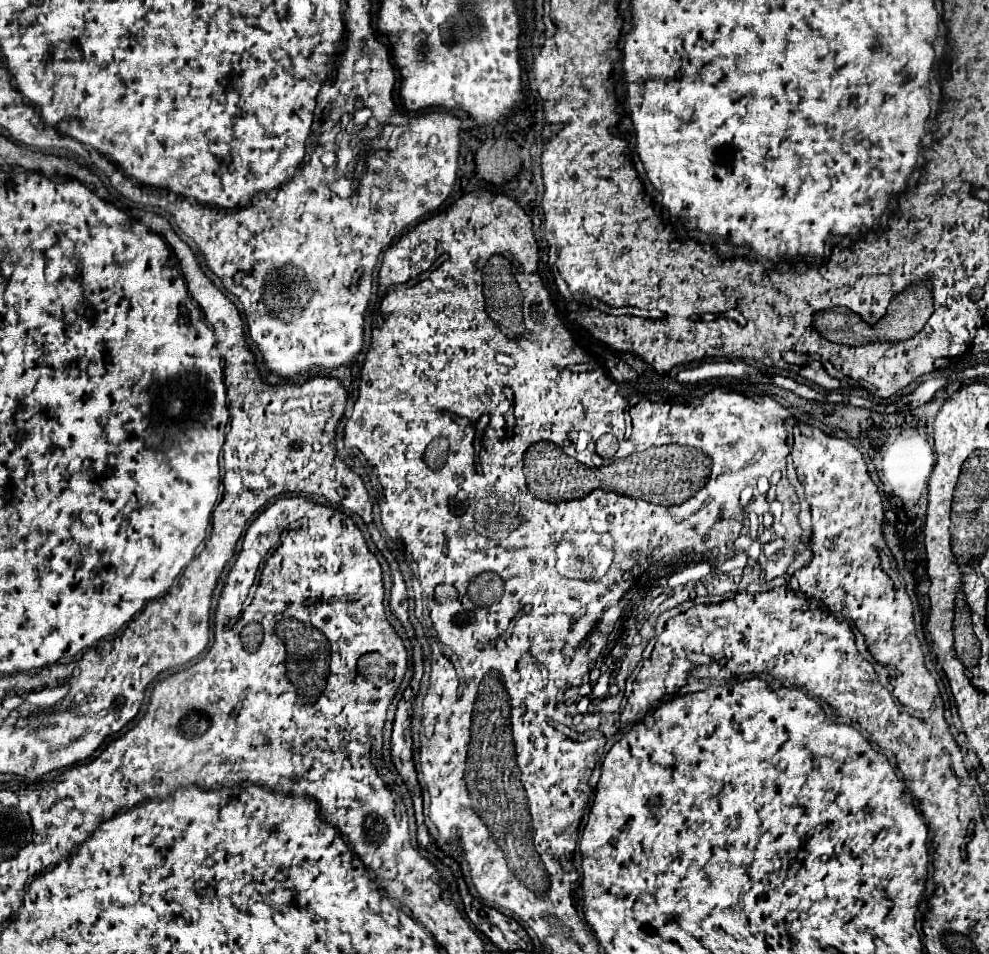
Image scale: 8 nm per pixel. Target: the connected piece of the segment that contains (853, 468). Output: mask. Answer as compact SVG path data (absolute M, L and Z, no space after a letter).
M806 425L806 455L796 453L794 467L812 513L812 537L805 546L814 553L812 561L793 574L800 591L818 599L828 611L842 613L864 635L874 661L896 671L890 673L890 679L894 695L902 705L928 711L938 695L938 687L924 667L920 641L912 627L912 601L906 589L896 589L880 569L878 551L886 549L882 537L884 511L860 451L846 439Z

